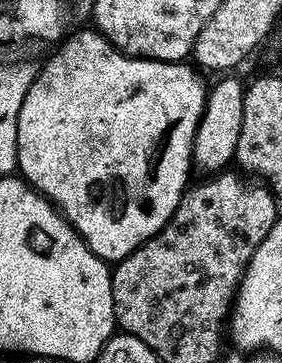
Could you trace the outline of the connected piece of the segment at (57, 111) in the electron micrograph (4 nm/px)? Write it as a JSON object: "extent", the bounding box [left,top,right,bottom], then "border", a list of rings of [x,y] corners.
{"extent":[16,29,209,261],"border":[[[95,29],[74,31],[53,50],[57,51],[45,61],[44,67],[42,63],[36,72],[36,80],[26,93],[26,101],[22,101],[22,109],[18,113],[16,166],[24,182],[30,187],[35,187],[49,203],[58,208],[60,214],[68,220],[70,226],[76,230],[76,234],[98,258],[105,261],[119,261],[129,255],[140,243],[156,235],[168,223],[173,209],[180,203],[180,198],[190,181],[188,170],[191,172],[194,167],[192,142],[204,112],[204,102],[208,100],[209,88],[206,83],[204,87],[204,79],[200,76],[203,74],[187,62],[163,63],[157,59],[134,59],[131,55],[122,54],[117,47],[112,46],[109,39]]]}

